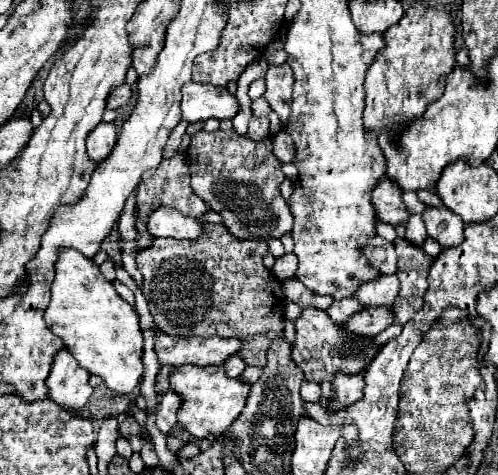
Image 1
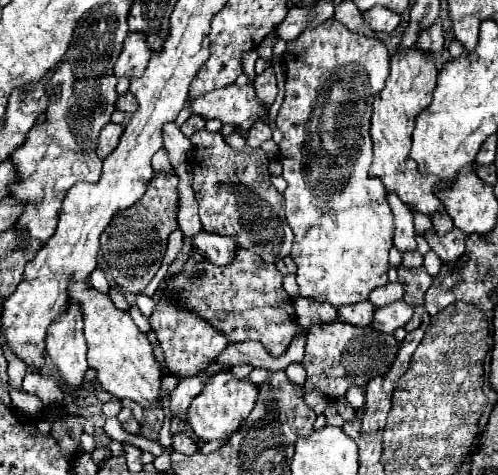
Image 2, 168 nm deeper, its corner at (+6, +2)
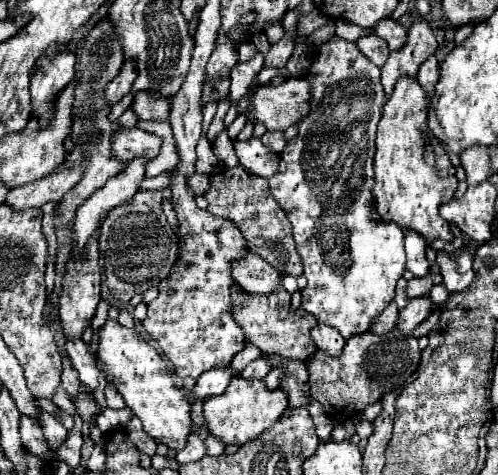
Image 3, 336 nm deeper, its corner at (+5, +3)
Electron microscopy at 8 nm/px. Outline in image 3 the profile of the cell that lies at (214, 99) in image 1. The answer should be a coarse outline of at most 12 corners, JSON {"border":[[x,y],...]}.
{"border":[[306,79],[250,91],[244,115],[284,131],[310,111]]}

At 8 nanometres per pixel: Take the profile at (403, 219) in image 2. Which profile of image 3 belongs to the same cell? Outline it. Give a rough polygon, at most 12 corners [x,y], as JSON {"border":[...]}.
{"border":[[414,231],[406,235],[406,267],[414,277],[430,271],[426,241]]}

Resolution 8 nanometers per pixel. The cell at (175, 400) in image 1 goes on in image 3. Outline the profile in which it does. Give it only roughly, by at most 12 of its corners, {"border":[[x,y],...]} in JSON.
{"border":[[230,367],[206,371],[192,393],[200,401],[222,395],[234,379]]}

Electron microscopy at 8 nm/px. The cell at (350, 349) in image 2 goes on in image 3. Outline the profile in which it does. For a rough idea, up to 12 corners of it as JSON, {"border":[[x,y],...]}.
{"border":[[364,333],[340,357],[306,361],[310,393],[354,417],[404,389],[422,349],[410,335]]}

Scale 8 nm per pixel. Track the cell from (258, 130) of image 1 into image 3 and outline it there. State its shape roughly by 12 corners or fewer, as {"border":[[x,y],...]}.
{"border":[[268,131],[262,143],[274,153],[288,145],[284,133]]}

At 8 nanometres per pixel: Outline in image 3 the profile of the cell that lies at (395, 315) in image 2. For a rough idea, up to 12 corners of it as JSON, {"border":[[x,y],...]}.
{"border":[[430,297],[410,299],[400,311],[398,329],[414,331],[430,313]]}

